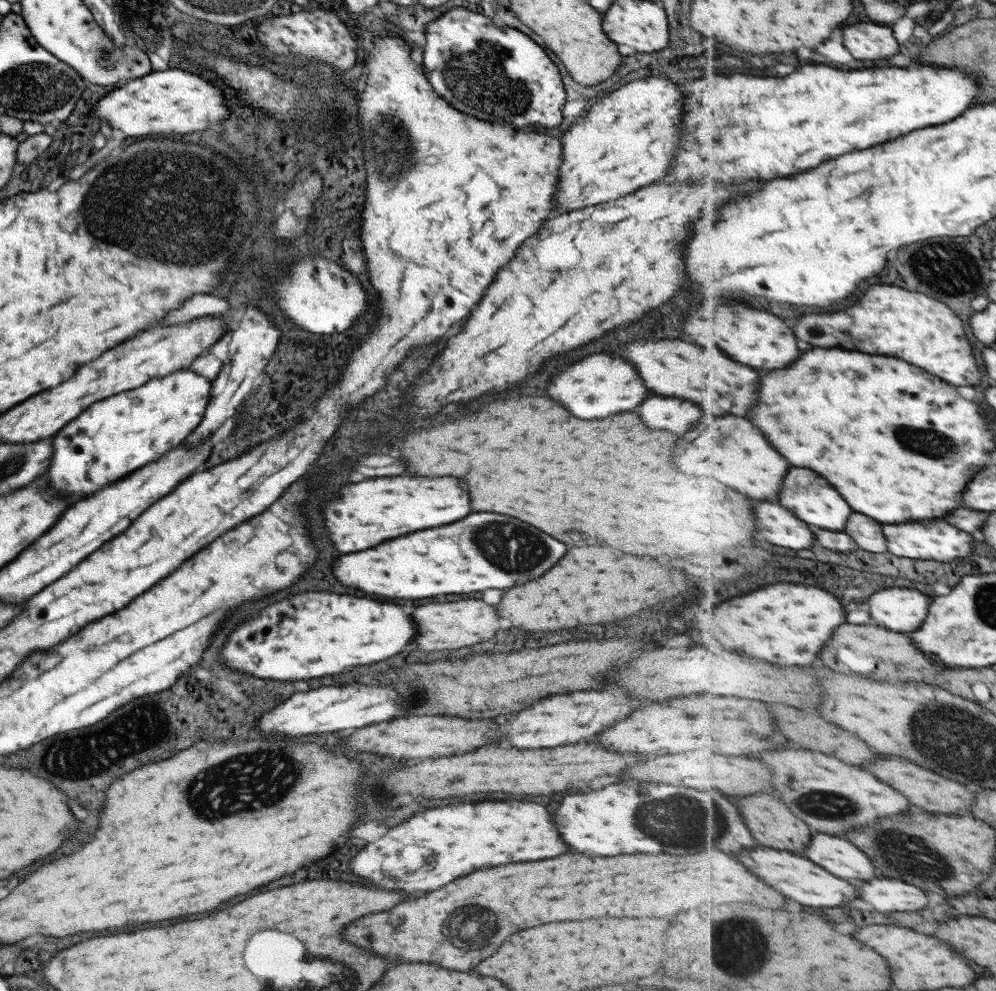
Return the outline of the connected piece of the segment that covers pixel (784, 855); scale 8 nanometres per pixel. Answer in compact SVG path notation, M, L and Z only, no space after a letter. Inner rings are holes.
M753 848L753 850L743 850L739 854L739 862L745 864L753 874L757 874L759 878L765 878L765 882L773 888L777 888L779 892L783 892L789 898L795 898L797 902L805 904L805 906L815 906L815 908L823 908L823 906L841 906L849 900L857 898L857 888L847 882L841 880L837 876L833 876L831 872L827 872L825 868L817 866L815 862L795 856L791 852L785 850L775 850L775 848Z

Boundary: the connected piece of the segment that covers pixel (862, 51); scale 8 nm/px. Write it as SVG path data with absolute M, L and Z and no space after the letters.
M869 24L869 32L851 26L845 30L845 46L859 60L879 60L891 58L899 52L899 44L893 36L893 30L887 26Z

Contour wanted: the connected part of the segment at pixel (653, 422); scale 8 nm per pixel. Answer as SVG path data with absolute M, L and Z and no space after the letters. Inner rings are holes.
M645 398L637 406L637 416L647 428L669 430L673 434L683 434L699 418L699 408L689 402L679 402L675 398Z

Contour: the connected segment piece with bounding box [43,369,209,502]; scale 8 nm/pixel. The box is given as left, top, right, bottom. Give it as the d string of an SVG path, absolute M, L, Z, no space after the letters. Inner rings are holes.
M191 370L169 373L163 377L148 380L137 388L118 392L89 405L76 418L65 423L57 434L51 436L51 459L49 470L43 474L43 486L49 488L57 496L67 496L73 502L81 500L97 490L121 480L127 472L133 472L145 464L155 462L159 456L169 452L171 448L184 442L201 420L205 412L205 404L209 398L209 382Z

